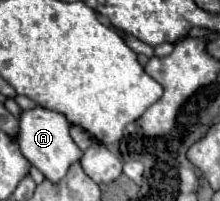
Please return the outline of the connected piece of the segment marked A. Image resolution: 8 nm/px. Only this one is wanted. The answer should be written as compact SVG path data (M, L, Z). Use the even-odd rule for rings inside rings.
M32 108L32 110L22 110L20 118L20 134L18 134L18 144L20 144L20 152L24 154L24 158L36 166L48 180L58 182L60 178L66 176L68 168L72 162L82 158L82 150L74 144L70 130L68 130L68 120L66 116L62 116L60 112L48 110L48 108Z

